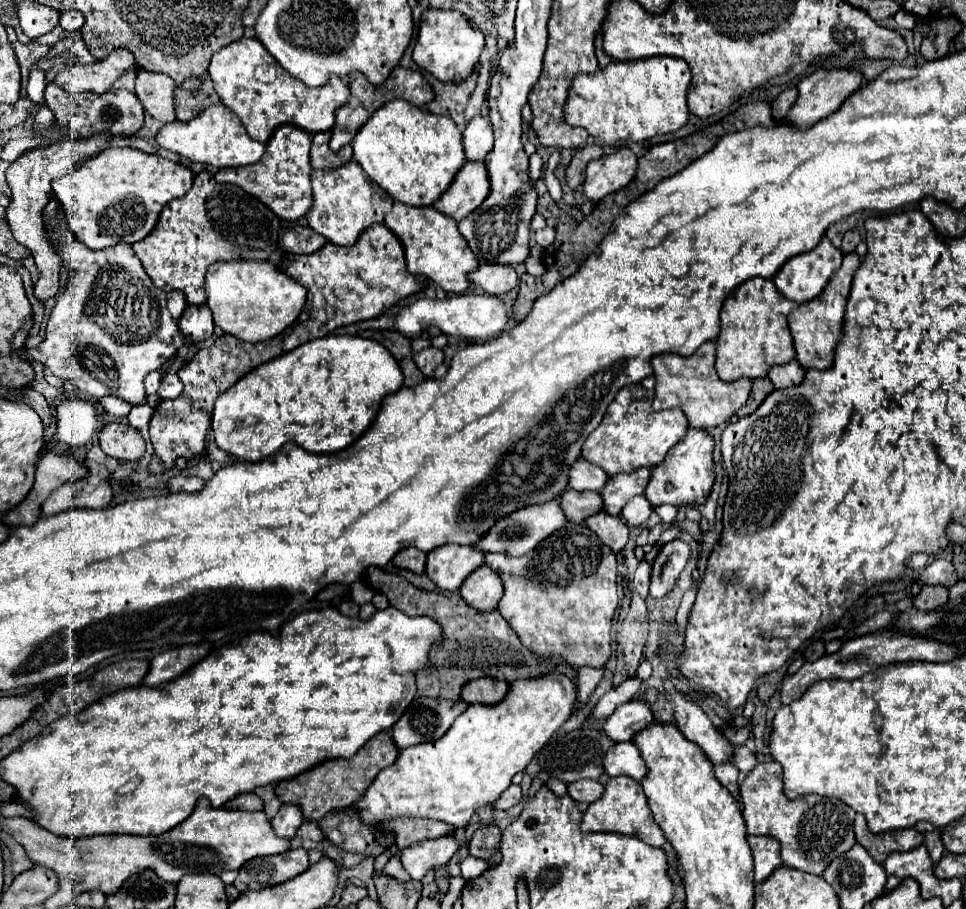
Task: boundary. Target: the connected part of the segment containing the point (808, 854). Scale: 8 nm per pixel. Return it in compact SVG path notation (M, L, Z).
M774 760L758 764L746 776L740 786L740 796L748 834L768 834L776 838L782 846L782 862L788 868L822 874L834 858L856 844L852 828L854 810L838 798L818 794L788 800L782 792L782 768Z

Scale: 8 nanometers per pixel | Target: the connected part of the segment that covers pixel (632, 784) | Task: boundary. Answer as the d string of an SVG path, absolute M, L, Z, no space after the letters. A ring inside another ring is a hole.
M618 776L618 778L610 778L604 786L604 794L600 796L600 800L592 802L588 806L588 810L584 812L582 818L582 830L584 832L618 832L618 834L628 834L628 836L636 836L642 842L650 844L650 846L664 846L666 838L664 832L660 830L660 826L656 826L650 808L648 808L648 800L644 796L644 790L640 786L640 782L632 780L630 776Z

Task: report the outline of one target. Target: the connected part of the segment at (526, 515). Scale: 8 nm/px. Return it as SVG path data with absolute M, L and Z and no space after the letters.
M548 500L548 504L538 504L538 506L534 504L528 508L520 508L520 512L504 516L504 520L496 520L496 524L492 524L492 530L488 530L488 536L476 542L476 548L480 548L482 552L502 552L508 556L522 556L532 548L536 548L538 542L548 538L552 532L564 528L564 524L568 524L568 518L564 516L560 502Z

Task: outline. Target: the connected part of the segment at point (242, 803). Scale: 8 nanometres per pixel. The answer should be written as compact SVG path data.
M246 792L246 794L240 794L236 798L232 798L230 802L224 804L224 808L238 808L238 810L248 810L248 812L254 812L254 810L262 810L264 802L260 796L252 794L252 792Z

